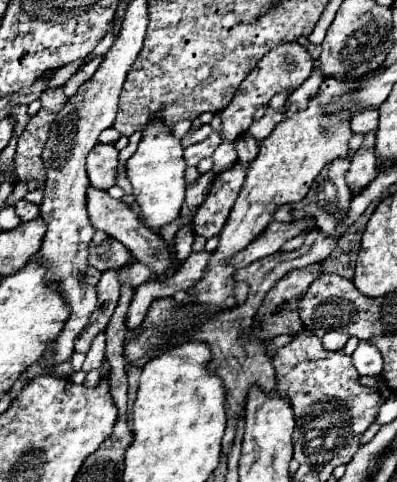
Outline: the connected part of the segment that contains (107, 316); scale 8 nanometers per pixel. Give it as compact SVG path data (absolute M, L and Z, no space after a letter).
M107 270L103 272L99 284L97 284L97 296L99 296L99 304L97 310L93 312L93 320L91 324L81 332L81 336L75 340L75 352L83 352L87 354L91 340L109 324L113 310L119 302L119 290L121 290L121 282L117 278L117 270Z

